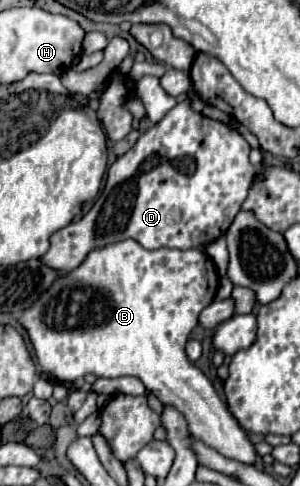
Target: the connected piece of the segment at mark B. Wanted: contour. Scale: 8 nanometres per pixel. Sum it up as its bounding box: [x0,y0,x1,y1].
[21,239,257,465]

